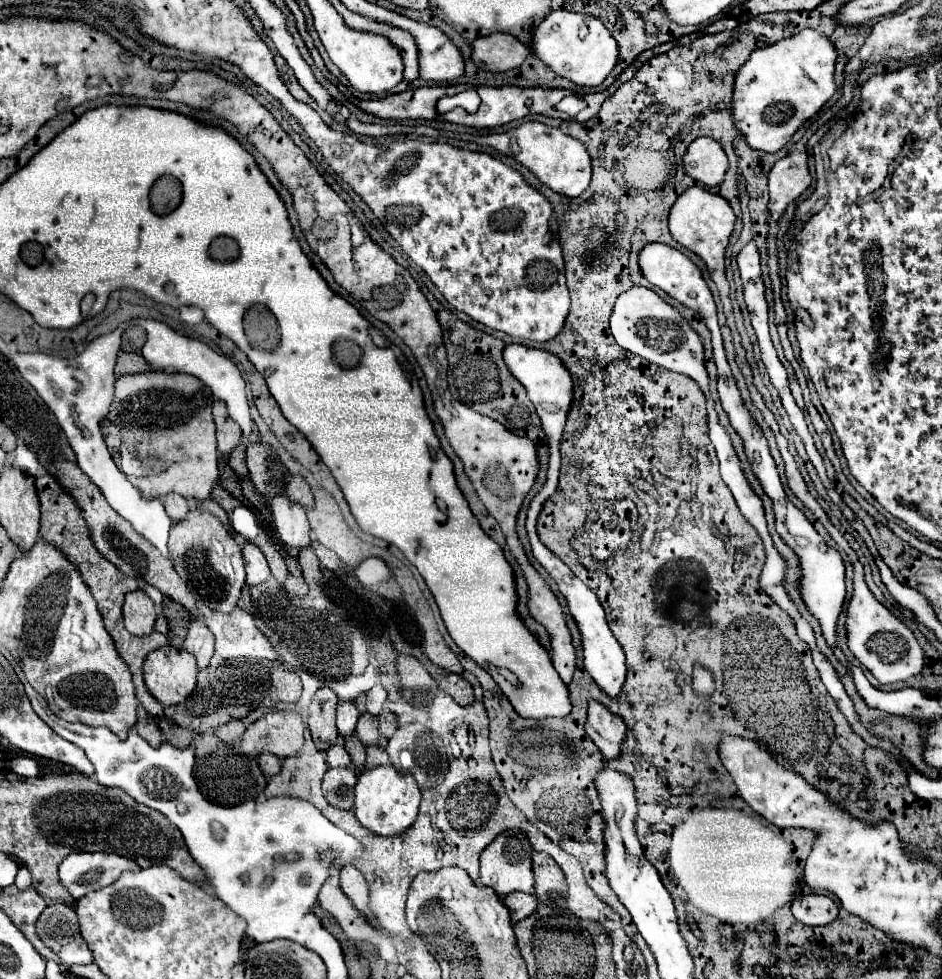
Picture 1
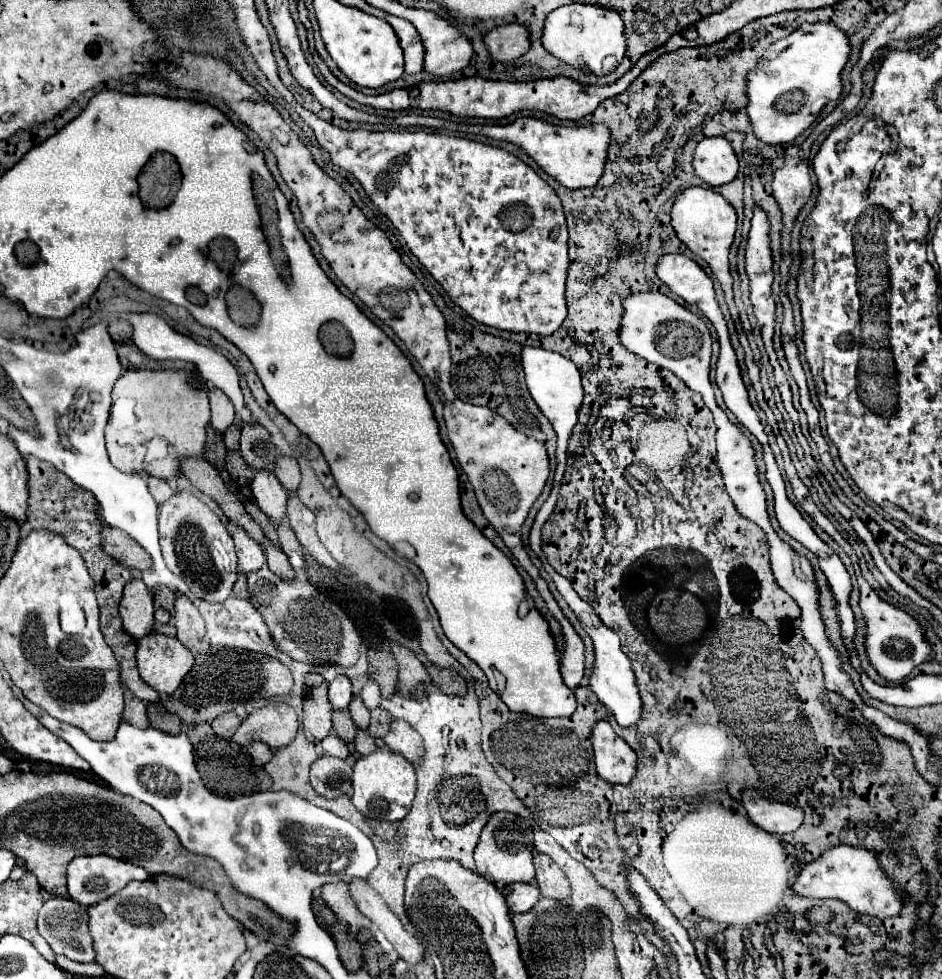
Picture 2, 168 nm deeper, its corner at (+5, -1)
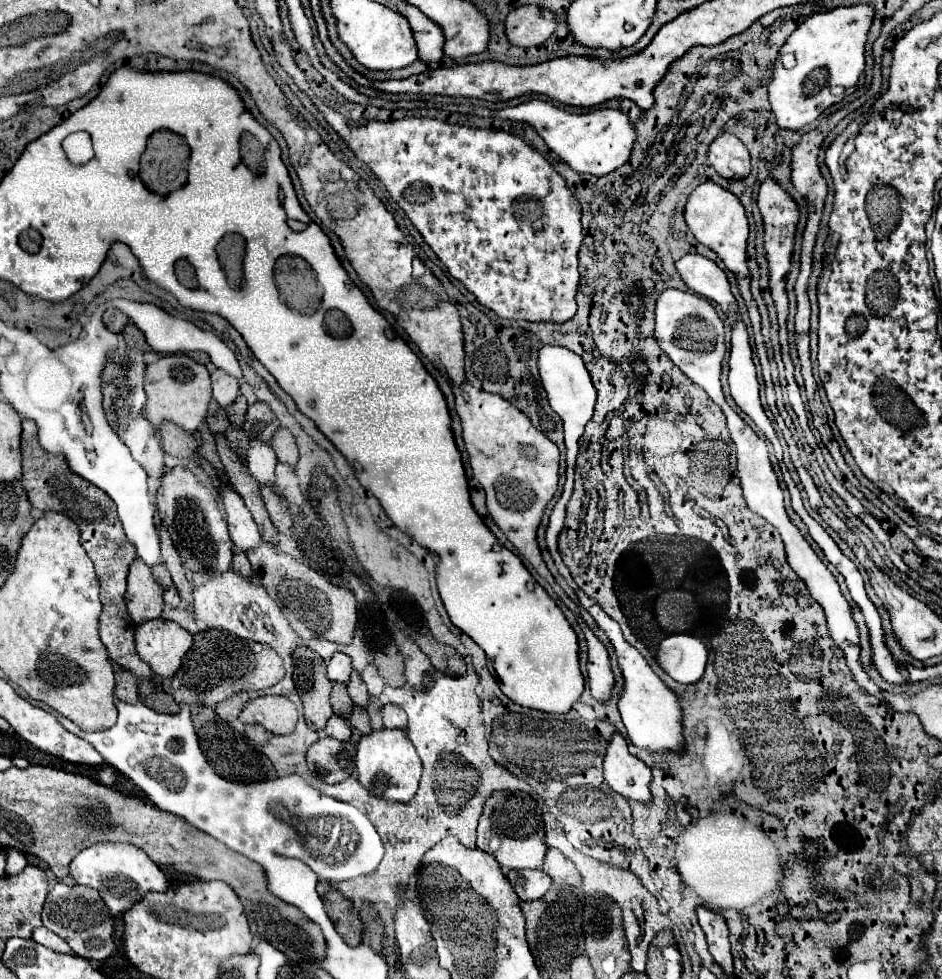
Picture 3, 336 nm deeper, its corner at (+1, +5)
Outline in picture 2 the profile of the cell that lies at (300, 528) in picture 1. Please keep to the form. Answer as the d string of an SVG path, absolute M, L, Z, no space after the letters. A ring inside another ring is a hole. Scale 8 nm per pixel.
M257 470L251 480L251 490L257 506L273 520L285 522L285 506L287 506L287 492L281 482L269 470Z

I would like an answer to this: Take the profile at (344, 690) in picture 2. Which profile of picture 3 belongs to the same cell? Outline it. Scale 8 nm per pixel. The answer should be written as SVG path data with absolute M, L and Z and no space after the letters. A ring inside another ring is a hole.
M335 654L329 662L327 662L327 678L331 682L349 682L351 676L351 658L347 654Z

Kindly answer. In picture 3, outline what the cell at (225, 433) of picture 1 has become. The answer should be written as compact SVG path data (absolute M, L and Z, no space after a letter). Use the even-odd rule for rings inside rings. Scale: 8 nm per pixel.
M215 370L211 374L211 380L213 380L213 398L221 408L229 408L239 396L239 382L233 380L233 376L229 376L223 370Z

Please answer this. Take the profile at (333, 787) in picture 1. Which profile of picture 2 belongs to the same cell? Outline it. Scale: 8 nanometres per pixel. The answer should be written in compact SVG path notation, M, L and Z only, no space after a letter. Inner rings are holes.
M319 756L311 764L311 786L325 798L351 794L351 766L347 760L333 756Z

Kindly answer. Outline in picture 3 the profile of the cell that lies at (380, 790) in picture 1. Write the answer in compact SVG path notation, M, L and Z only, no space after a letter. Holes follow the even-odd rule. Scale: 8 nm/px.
M377 730L369 736L363 736L357 744L357 780L363 788L369 790L371 796L389 800L389 802L409 802L417 788L421 778L421 760L415 752L415 746L407 738L403 730Z

